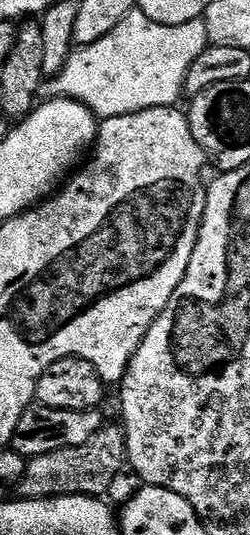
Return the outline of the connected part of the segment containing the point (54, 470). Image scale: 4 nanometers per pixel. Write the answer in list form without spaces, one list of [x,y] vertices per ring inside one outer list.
[[[104,425],[85,444],[73,448],[61,448],[45,456],[30,459],[25,468],[25,476],[19,481],[17,491],[24,498],[60,498],[84,494],[90,498],[106,495],[106,490],[115,482],[115,477],[125,470],[127,456],[127,434],[122,425]]]

